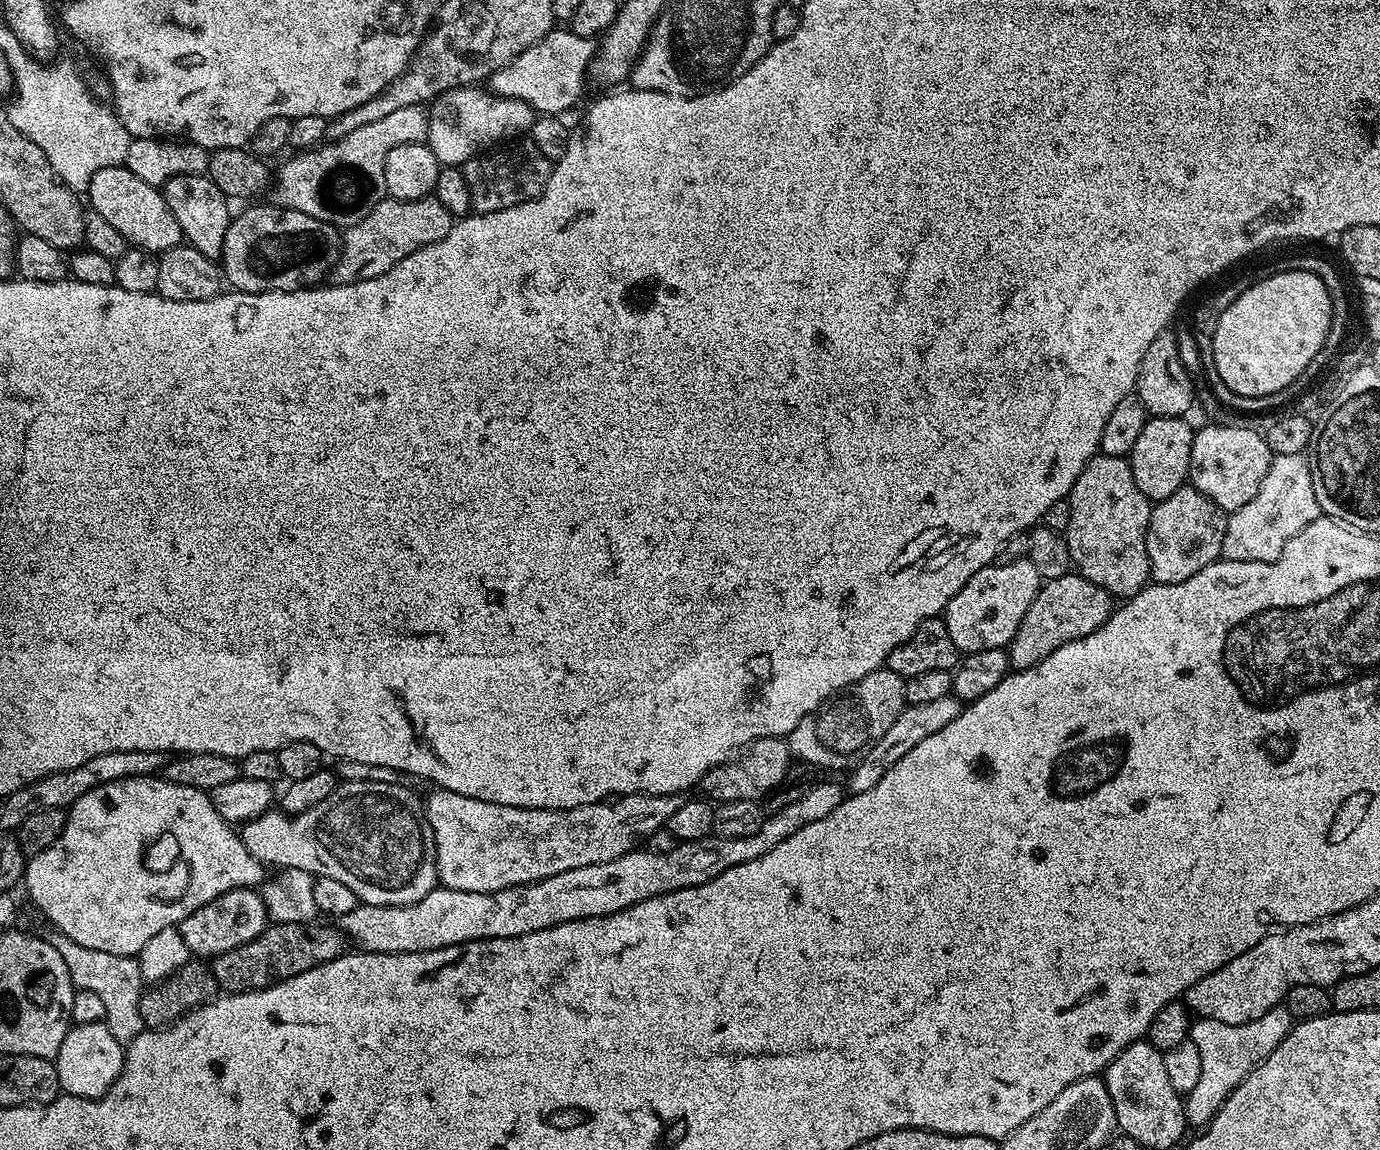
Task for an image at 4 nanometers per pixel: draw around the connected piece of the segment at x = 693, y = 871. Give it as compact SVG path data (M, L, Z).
M824 780L813 788L808 788L797 800L781 806L777 812L769 811L765 815L762 826L754 830L754 834L746 834L742 838L722 838L711 834L701 840L683 841L677 843L670 852L653 852L651 850L633 850L622 854L622 858L614 858L610 862L602 862L594 866L586 866L578 870L566 870L562 874L554 874L545 880L533 884L519 884L497 892L467 892L437 886L426 894L426 898L418 898L413 904L365 904L339 917L338 927L353 945L359 946L366 952L425 952L449 948L455 944L468 944L472 940L489 940L490 938L510 938L522 934L534 934L534 930L546 930L550 926L558 926L566 922L609 916L623 908L632 908L646 898L654 898L658 894L670 894L674 890L697 888L718 874L726 874L734 866L742 866L742 862L754 862L754 858L762 858L778 842L786 842L790 834L798 834L802 826L810 826L810 822L818 822L818 818L826 818L826 814L838 810L838 806L846 799L846 788L843 783L835 784L832 780Z

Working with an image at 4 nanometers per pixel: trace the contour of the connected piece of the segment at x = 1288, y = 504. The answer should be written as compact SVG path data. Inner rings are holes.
M1301 454L1273 455L1270 470L1262 478L1262 486L1246 506L1228 516L1226 534L1222 538L1221 557L1234 562L1266 562L1273 564L1282 554L1286 542L1294 538L1310 522L1322 515L1318 498L1314 498L1314 482L1307 459Z

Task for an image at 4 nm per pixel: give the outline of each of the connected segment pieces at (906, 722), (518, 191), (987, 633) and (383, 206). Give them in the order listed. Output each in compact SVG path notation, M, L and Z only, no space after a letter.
M951 694L946 698L938 698L934 702L918 702L904 707L902 714L898 714L894 726L890 726L890 730L886 730L886 734L869 750L868 755L851 769L849 776L852 777L846 780L847 791L855 794L870 790L870 786L878 786L882 774L886 774L886 770L890 770L890 766L894 766L898 758L906 758L906 754L910 754L910 750L914 750L918 742L923 742L926 738L930 738L930 734L942 730L942 726L954 722L954 718L958 718L961 707L961 700Z
M525 146L525 148L516 148L513 152L496 151L500 150L485 151L483 154L467 160L462 166L466 186L470 186L470 202L473 213L497 212L527 200L534 200L544 192L544 187L548 185L548 180L552 177L553 161L547 160L537 148Z
M1028 558L1015 560L1003 566L989 566L978 570L950 598L942 613L946 630L954 638L954 646L965 653L977 652L980 648L1004 648L1018 630L1020 618L1026 614L1030 602L1034 602L1038 577Z
M435 195L423 196L420 200L385 198L382 202L378 202L378 206L374 206L374 210L370 210L370 214L366 214L366 218L362 218L362 222L343 229L340 257L332 267L331 283L353 284L354 282L366 282L370 278L378 278L378 274L386 274L391 268L398 266L398 262L402 262L402 258L414 254L414 250L422 250L422 246L442 242L442 238L446 238L446 234L450 234L453 223L454 217L450 214L450 210L446 210L446 206L442 206L442 202L438 202Z

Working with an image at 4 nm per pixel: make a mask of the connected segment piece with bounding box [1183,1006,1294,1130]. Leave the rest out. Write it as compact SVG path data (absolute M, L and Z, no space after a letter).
M1277 1006L1271 1008L1262 1018L1254 1018L1245 1024L1227 1024L1217 1020L1197 1019L1190 1028L1190 1038L1194 1046L1198 1046L1198 1055L1202 1058L1202 1074L1198 1077L1198 1082L1194 1085L1194 1090L1190 1090L1184 1097L1184 1119L1189 1125L1193 1124L1193 1129L1203 1130L1208 1123L1218 1114L1222 1102L1231 1092L1243 1082L1250 1073L1265 1060L1275 1048L1286 1038L1286 1034L1294 1026L1292 1015L1288 1013L1287 1007Z

